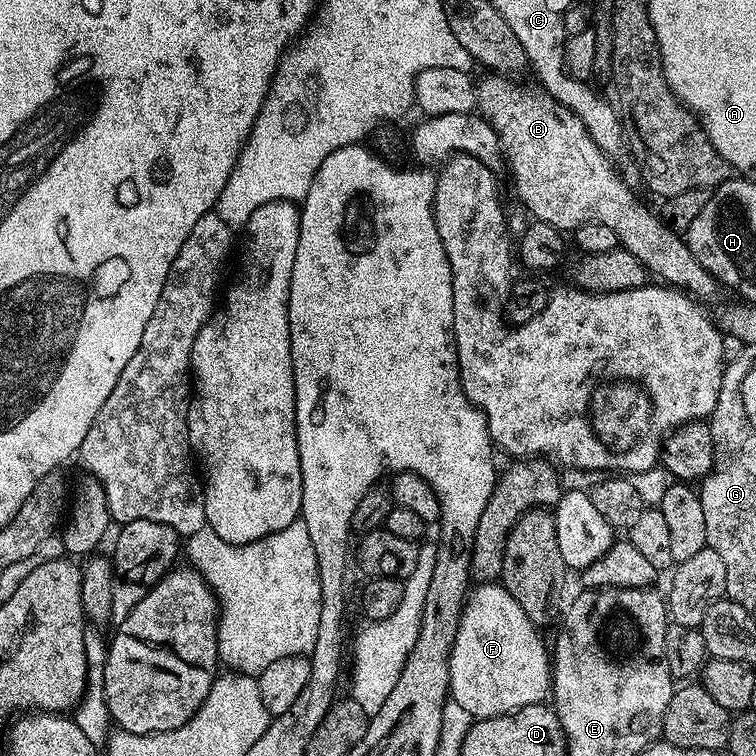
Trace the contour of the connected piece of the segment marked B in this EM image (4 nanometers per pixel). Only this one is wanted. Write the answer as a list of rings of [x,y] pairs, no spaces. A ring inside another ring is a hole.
[[[495,74],[485,75],[484,81],[476,84],[476,108],[479,115],[498,134],[503,159],[506,161],[507,171],[512,171],[512,184],[516,187],[516,196],[529,208],[535,219],[546,222],[550,226],[559,228],[561,232],[571,233],[578,226],[586,222],[602,222],[610,230],[614,230],[619,247],[630,250],[638,262],[646,266],[646,270],[657,281],[671,286],[697,301],[712,300],[716,296],[718,282],[694,258],[688,249],[688,241],[681,233],[669,228],[659,215],[654,216],[620,181],[615,170],[612,169],[613,161],[604,155],[590,134],[586,126],[582,126],[582,118],[568,108],[561,108],[549,92],[540,86],[523,88],[515,84],[515,79]]]

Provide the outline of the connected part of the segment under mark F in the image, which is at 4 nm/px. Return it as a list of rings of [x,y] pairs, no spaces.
[[[480,582],[468,593],[464,609],[460,615],[458,634],[450,650],[450,698],[458,702],[476,720],[485,720],[495,716],[505,716],[522,710],[522,706],[543,704],[549,699],[552,687],[552,667],[550,648],[544,645],[539,636],[537,625],[526,618],[526,610],[514,602],[514,594],[504,588],[500,582]]]

